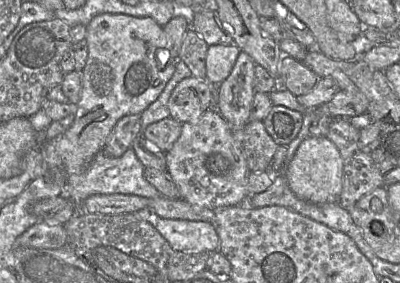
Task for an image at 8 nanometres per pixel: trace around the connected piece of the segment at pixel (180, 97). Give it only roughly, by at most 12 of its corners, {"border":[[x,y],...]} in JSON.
{"border":[[193,76],[168,100],[170,117],[197,121],[214,106],[215,85]]}

